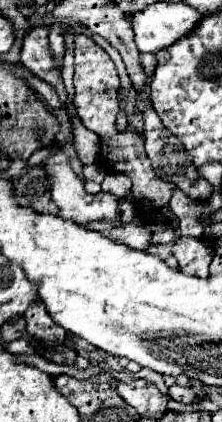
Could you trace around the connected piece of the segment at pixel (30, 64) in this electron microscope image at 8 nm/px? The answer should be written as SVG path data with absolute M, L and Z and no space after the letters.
M32 29L24 37L20 61L34 77L50 83L52 87L56 87L58 93L64 93L64 97L68 97L66 87L62 83L62 75L60 75L60 65L54 63L54 57L50 51L48 29Z

